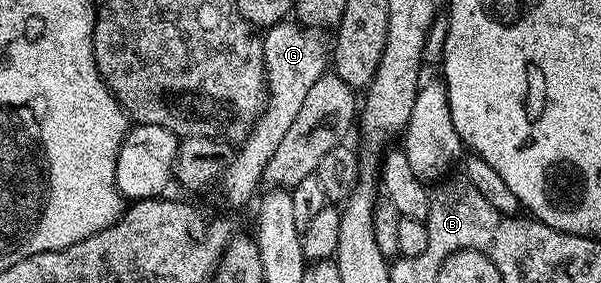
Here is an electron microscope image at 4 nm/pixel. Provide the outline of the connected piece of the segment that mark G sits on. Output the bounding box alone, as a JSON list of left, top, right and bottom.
[220,20,330,206]

